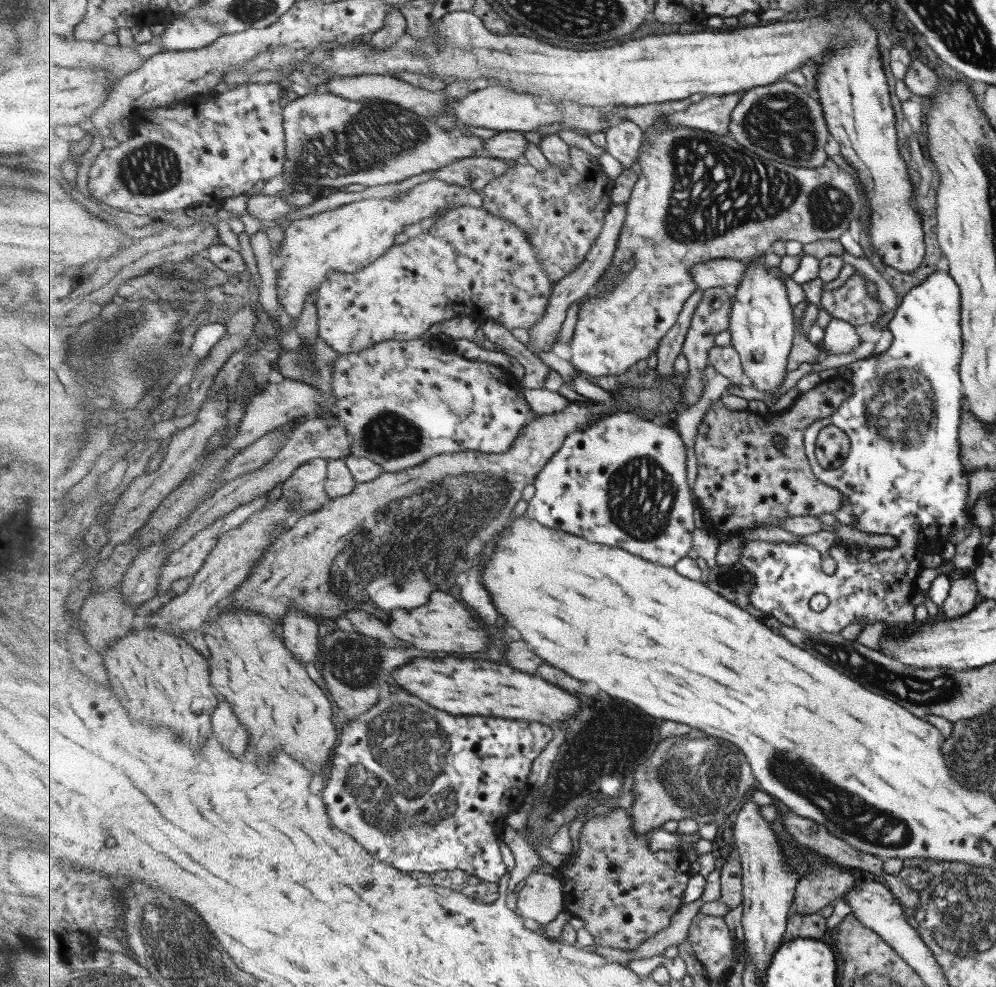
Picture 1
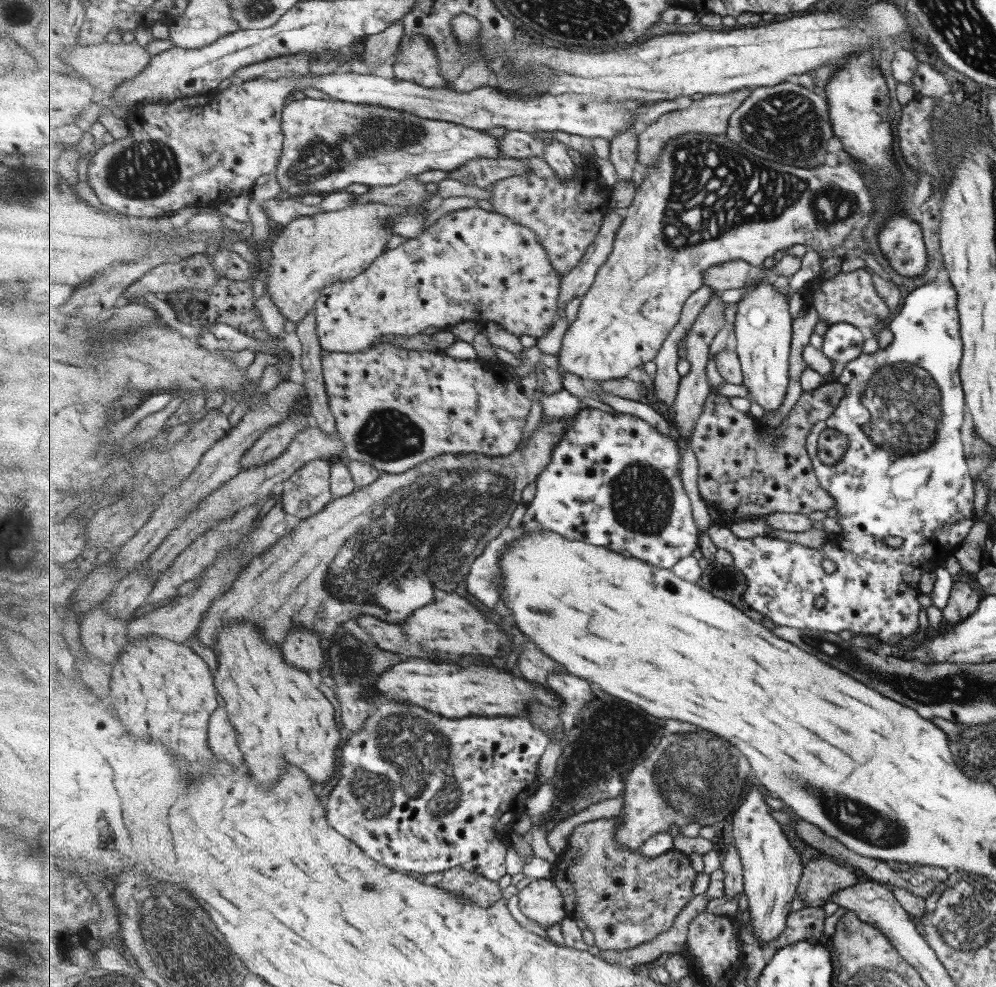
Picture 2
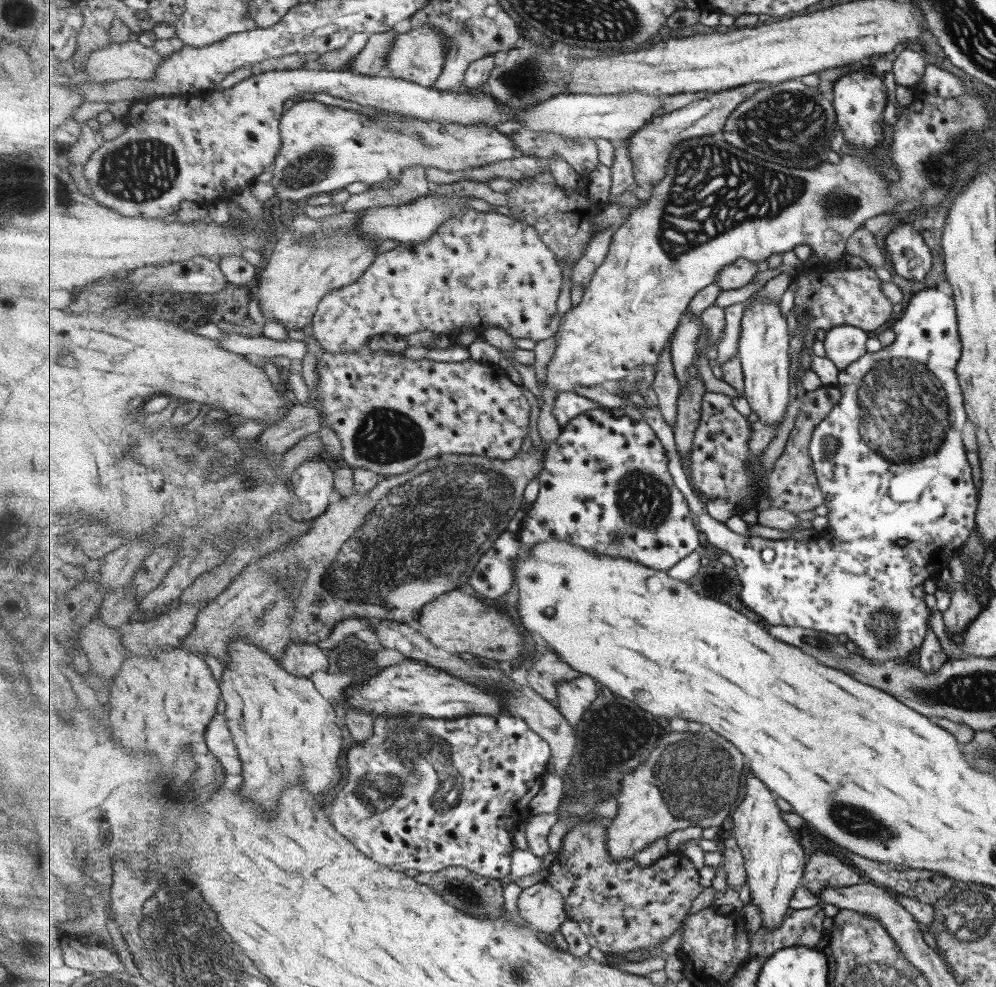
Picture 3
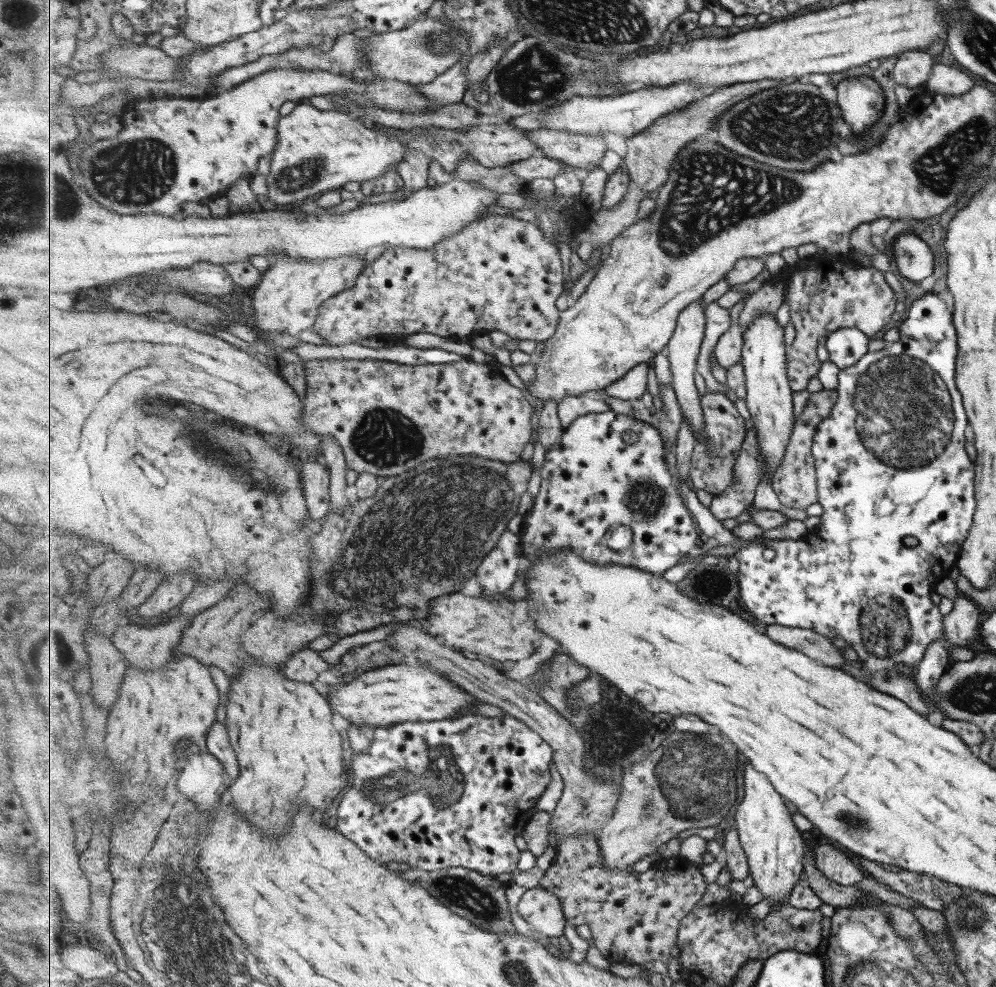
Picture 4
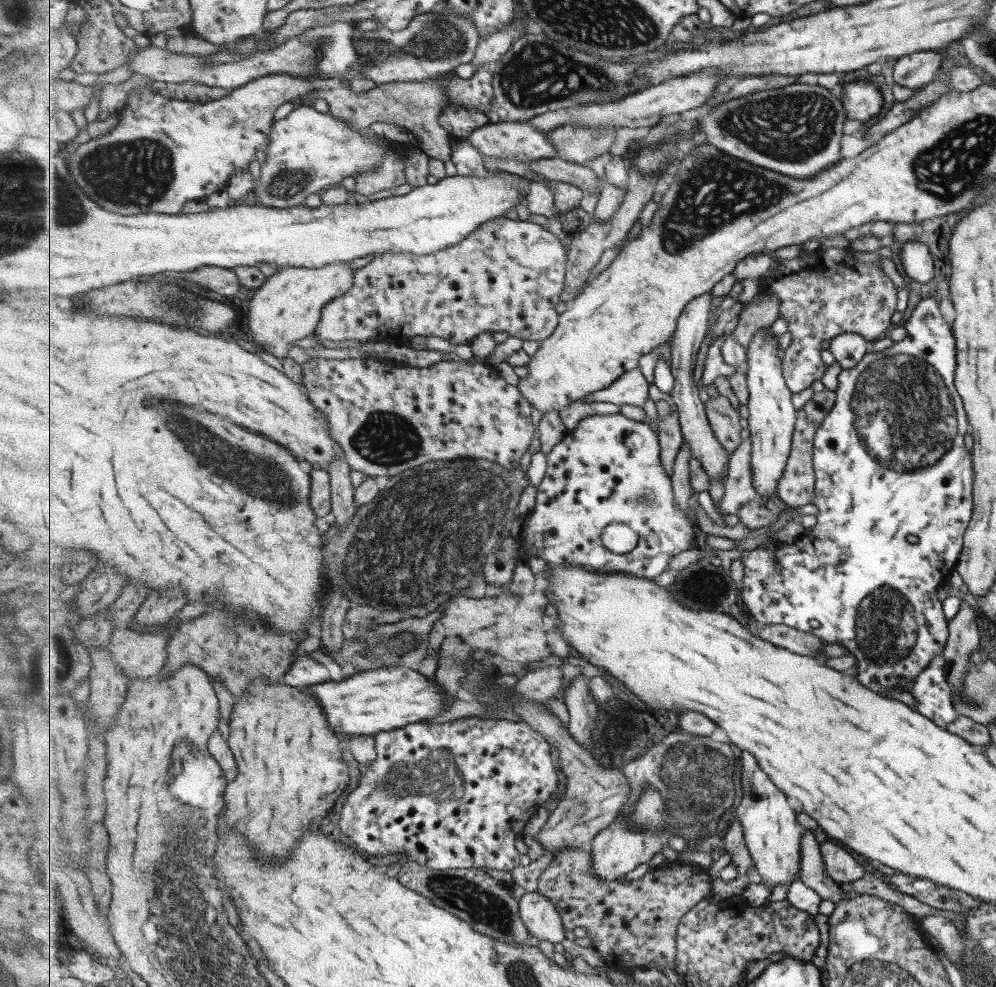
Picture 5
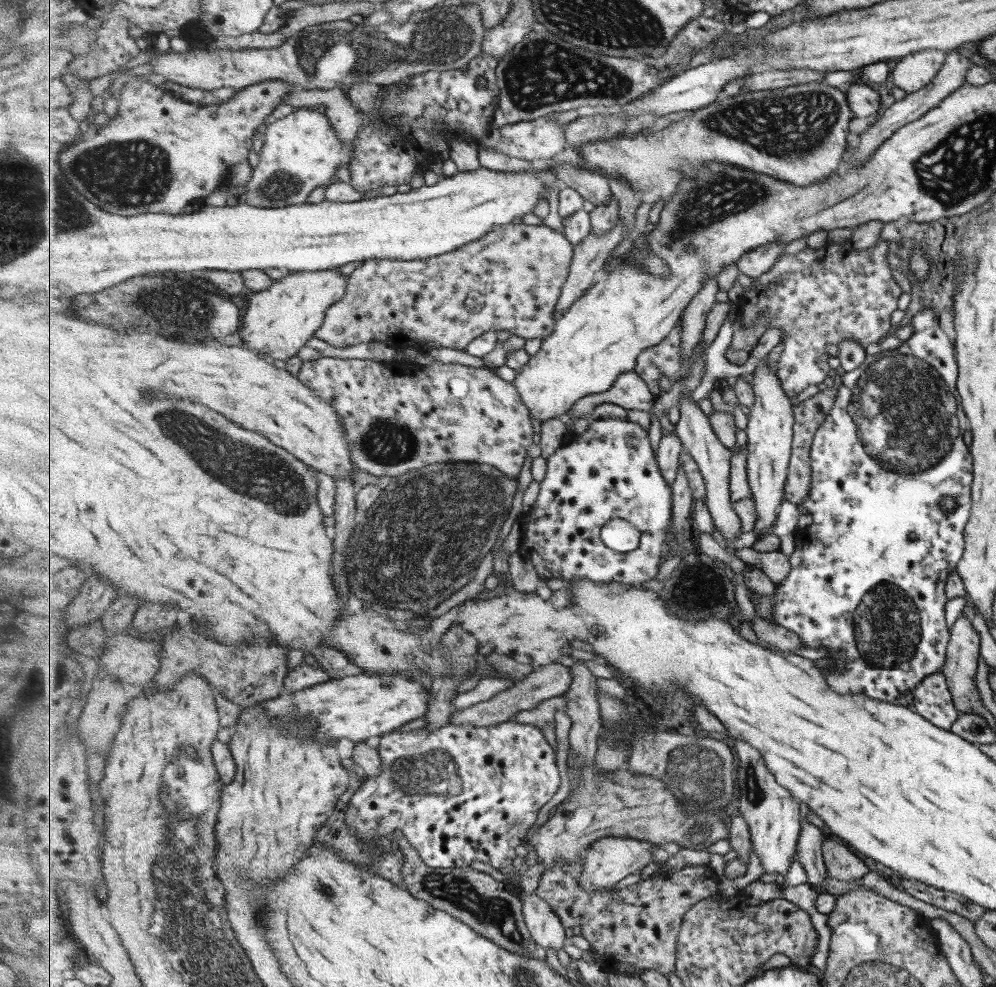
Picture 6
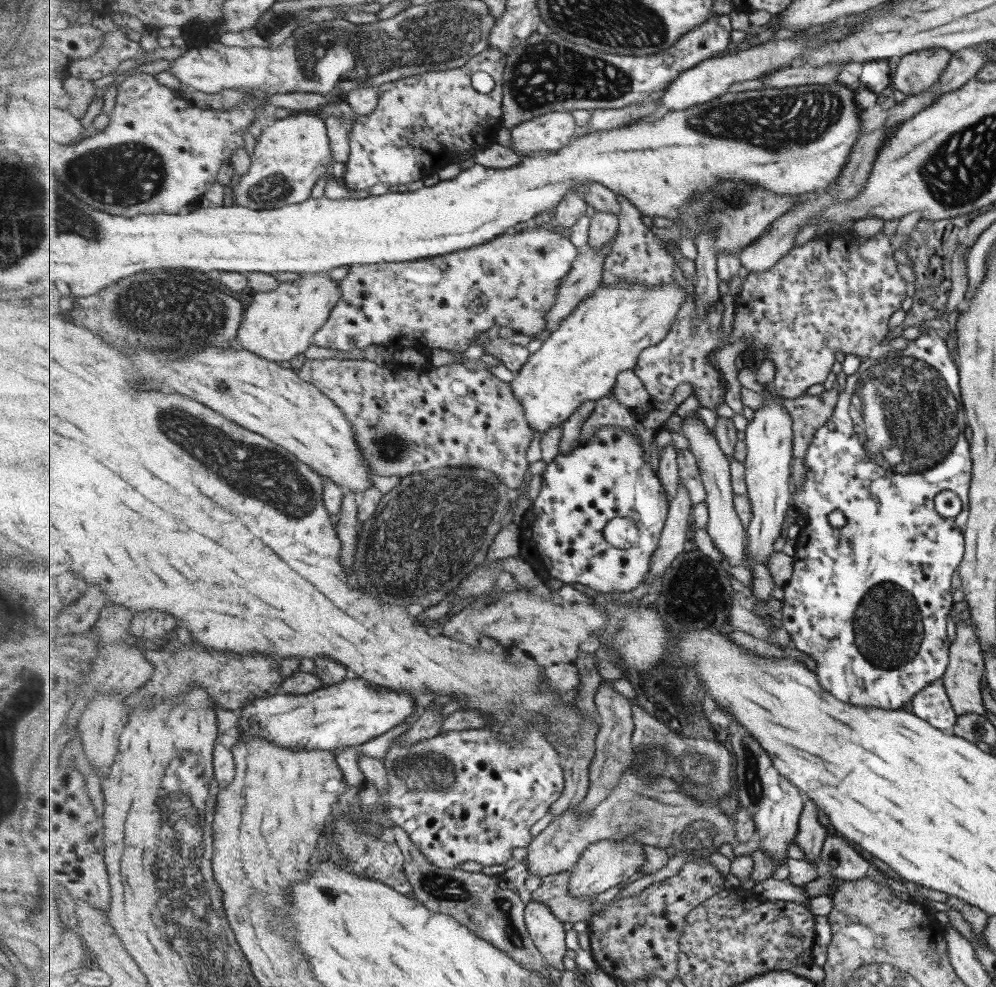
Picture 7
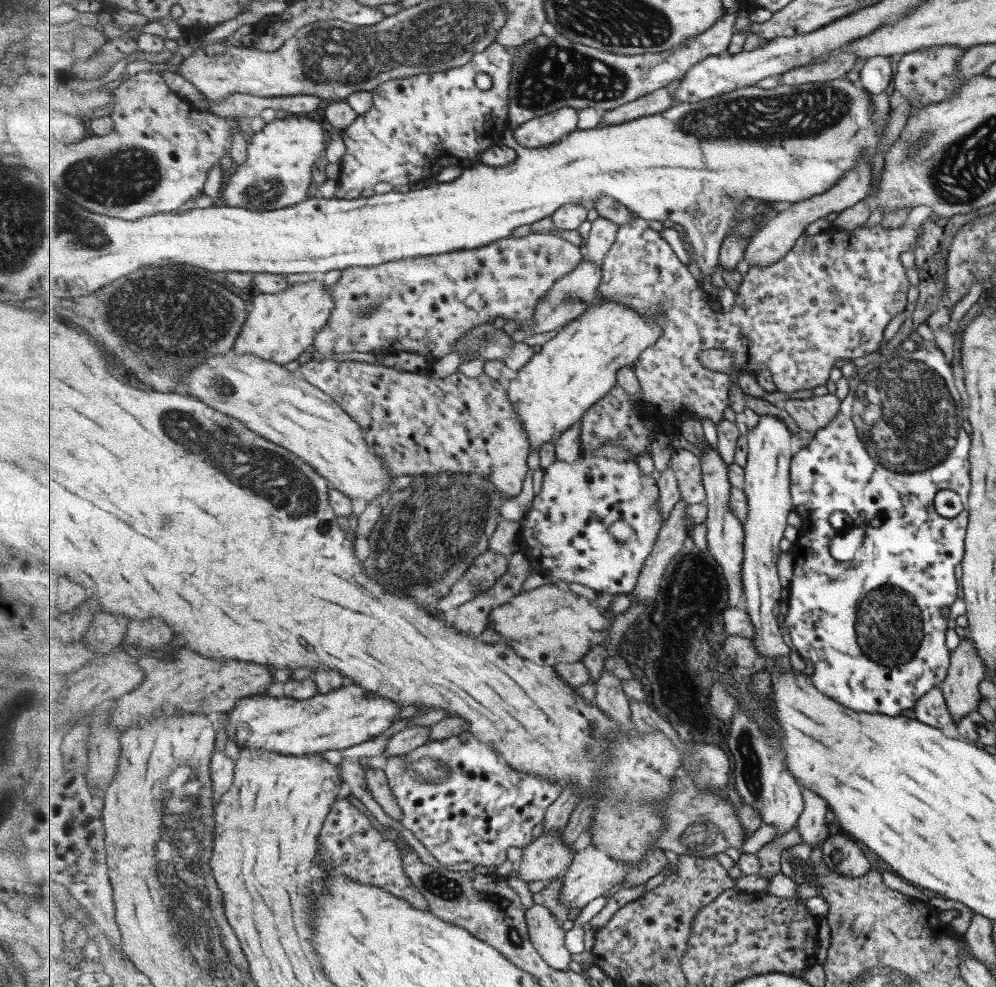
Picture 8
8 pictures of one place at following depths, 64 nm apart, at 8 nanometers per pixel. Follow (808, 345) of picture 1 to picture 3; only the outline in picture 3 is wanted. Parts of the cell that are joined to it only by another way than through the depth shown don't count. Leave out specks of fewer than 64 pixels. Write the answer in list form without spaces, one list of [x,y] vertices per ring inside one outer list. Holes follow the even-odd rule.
[[[935,286],[929,288],[923,288],[911,295],[906,303],[903,303],[902,314],[899,318],[895,319],[895,322],[891,326],[891,330],[894,332],[894,340],[889,345],[885,345],[882,349],[876,352],[865,353],[860,356],[855,362],[849,363],[845,368],[840,371],[835,368],[827,357],[818,357],[811,354],[811,371],[815,372],[819,376],[822,386],[835,386],[838,387],[841,396],[838,400],[838,405],[835,405],[829,412],[829,416],[825,417],[818,425],[813,428],[811,432],[811,438],[807,446],[809,457],[811,457],[811,464],[814,468],[814,475],[816,478],[817,486],[819,486],[826,498],[827,507],[827,525],[825,529],[816,535],[816,540],[825,540],[827,546],[819,544],[821,550],[807,550],[807,542],[801,542],[797,540],[783,540],[773,541],[763,536],[747,536],[732,532],[727,528],[724,522],[721,522],[711,514],[707,509],[706,504],[701,502],[697,495],[693,494],[693,488],[689,484],[689,475],[683,468],[678,460],[679,451],[676,443],[676,434],[673,426],[669,426],[663,418],[662,412],[659,408],[652,408],[647,405],[640,406],[639,409],[643,420],[646,420],[655,429],[656,434],[663,442],[663,448],[669,458],[669,472],[673,475],[673,482],[675,486],[681,489],[681,494],[685,496],[685,500],[690,503],[691,510],[697,520],[698,528],[702,531],[704,542],[706,546],[715,546],[724,550],[727,553],[731,553],[731,556],[735,559],[735,569],[740,577],[742,590],[740,592],[741,598],[747,606],[753,612],[756,612],[758,616],[761,616],[769,625],[774,626],[799,626],[807,629],[815,630],[816,632],[823,632],[833,637],[839,634],[845,634],[847,641],[851,641],[858,650],[858,654],[865,658],[869,658],[872,662],[883,662],[886,660],[892,660],[897,662],[915,661],[915,659],[909,659],[909,656],[917,654],[923,640],[928,631],[931,631],[929,626],[929,616],[931,616],[931,609],[927,608],[923,601],[925,592],[923,591],[923,582],[933,582],[939,575],[939,572],[943,569],[947,569],[949,560],[955,558],[960,554],[962,546],[967,540],[971,530],[975,526],[975,511],[976,511],[976,496],[975,486],[971,479],[971,466],[966,459],[966,450],[961,443],[961,427],[965,424],[966,414],[962,404],[963,396],[959,384],[957,382],[957,374],[955,374],[955,365],[960,357],[961,344],[959,342],[959,336],[957,332],[957,320],[955,320],[955,308],[953,304],[953,298],[946,293],[939,291]],[[825,436],[833,436],[839,446],[837,449],[833,449],[833,453],[823,453],[823,440]],[[901,538],[907,539],[905,546],[899,546],[895,543],[895,540],[901,540]],[[765,548],[772,548],[775,552],[775,556],[771,562],[765,562],[763,560],[763,550]]]

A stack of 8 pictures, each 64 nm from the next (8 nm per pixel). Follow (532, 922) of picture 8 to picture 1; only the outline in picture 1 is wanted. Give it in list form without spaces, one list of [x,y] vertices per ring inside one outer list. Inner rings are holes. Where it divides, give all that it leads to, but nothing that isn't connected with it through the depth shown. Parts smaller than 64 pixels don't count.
[[[531,872],[525,878],[526,886],[518,894],[517,911],[525,919],[533,919],[542,926],[557,920],[557,916],[567,910],[566,893],[558,880],[558,876],[543,874],[541,872]]]

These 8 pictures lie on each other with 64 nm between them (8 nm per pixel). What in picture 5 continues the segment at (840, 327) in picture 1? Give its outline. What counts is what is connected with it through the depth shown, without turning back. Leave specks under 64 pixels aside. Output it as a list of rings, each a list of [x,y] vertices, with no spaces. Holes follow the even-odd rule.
[[[841,333],[827,348],[833,355],[834,362],[843,370],[847,370],[853,368],[863,358],[866,353],[865,344],[867,340],[859,334]]]

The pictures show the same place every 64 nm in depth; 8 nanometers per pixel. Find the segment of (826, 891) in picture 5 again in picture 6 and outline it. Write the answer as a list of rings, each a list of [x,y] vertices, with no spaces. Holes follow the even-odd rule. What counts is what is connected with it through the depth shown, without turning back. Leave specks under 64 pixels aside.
[[[801,801],[803,830],[799,837],[798,859],[807,869],[807,884],[812,887],[825,887],[823,880],[827,878],[826,868],[820,851],[822,841],[827,836],[824,829],[807,821],[809,807]]]

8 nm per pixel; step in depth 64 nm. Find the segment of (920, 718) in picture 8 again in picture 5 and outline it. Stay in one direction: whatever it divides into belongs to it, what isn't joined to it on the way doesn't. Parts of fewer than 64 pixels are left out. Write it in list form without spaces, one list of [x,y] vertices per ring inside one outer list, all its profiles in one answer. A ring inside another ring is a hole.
[[[942,654],[935,656],[927,665],[909,685],[909,690],[915,698],[915,705],[911,708],[945,729],[945,726],[957,717],[949,701],[950,686],[946,682],[944,672],[945,658]]]

